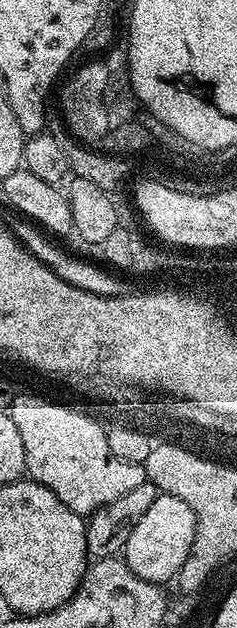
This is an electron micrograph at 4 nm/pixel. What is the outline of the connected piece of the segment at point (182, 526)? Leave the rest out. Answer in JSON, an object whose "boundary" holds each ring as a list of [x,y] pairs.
{"boundary":[[[159,493],[158,498],[144,512],[144,517],[132,528],[128,544],[124,551],[126,566],[136,576],[149,582],[166,584],[166,581],[177,579],[182,565],[188,560],[190,549],[196,536],[196,516],[180,496]]]}

